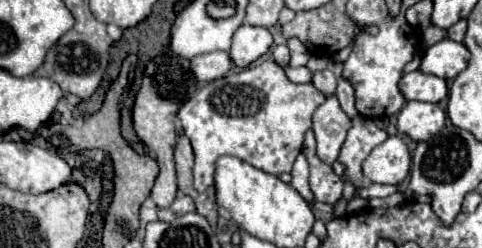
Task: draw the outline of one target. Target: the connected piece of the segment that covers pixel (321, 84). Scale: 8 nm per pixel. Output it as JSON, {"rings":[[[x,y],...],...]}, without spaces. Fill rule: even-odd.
{"rings":[[[324,69],[324,71],[316,71],[314,73],[314,87],[318,91],[322,91],[326,97],[332,95],[336,91],[336,77],[332,73],[332,69]]]}

